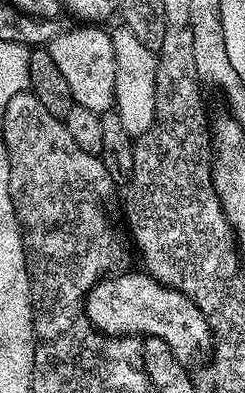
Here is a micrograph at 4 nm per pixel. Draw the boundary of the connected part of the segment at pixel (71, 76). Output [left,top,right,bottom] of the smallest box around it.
[48,26,116,114]

